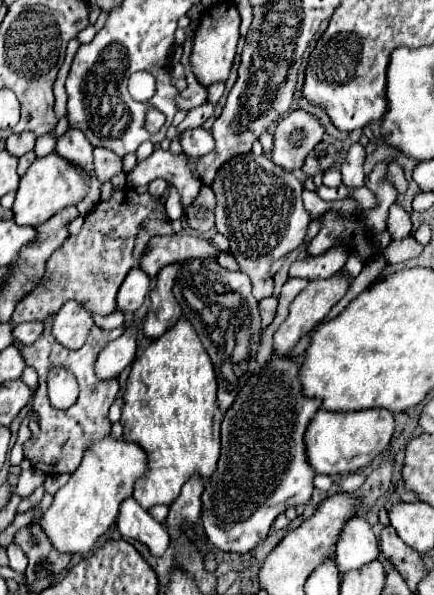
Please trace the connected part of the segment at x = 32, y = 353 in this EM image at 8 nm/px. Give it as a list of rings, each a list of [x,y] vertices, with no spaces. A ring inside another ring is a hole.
[[[94,327],[84,343],[84,347],[72,351],[56,343],[52,335],[42,335],[36,343],[30,347],[24,347],[20,353],[26,359],[28,365],[36,367],[40,375],[40,387],[32,399],[32,411],[40,415],[40,435],[36,439],[26,441],[24,445],[24,455],[30,459],[32,467],[42,471],[44,475],[60,475],[60,473],[74,473],[78,467],[84,449],[92,443],[102,439],[106,433],[110,433],[110,419],[108,419],[108,409],[118,395],[118,383],[102,383],[96,373],[94,373],[94,363],[102,347],[106,347],[110,341],[114,341],[118,335],[122,335],[124,327],[104,331],[100,327]],[[52,367],[68,367],[68,371],[76,377],[80,385],[80,395],[76,403],[70,409],[56,409],[48,401],[48,391],[46,391],[46,377]]]

